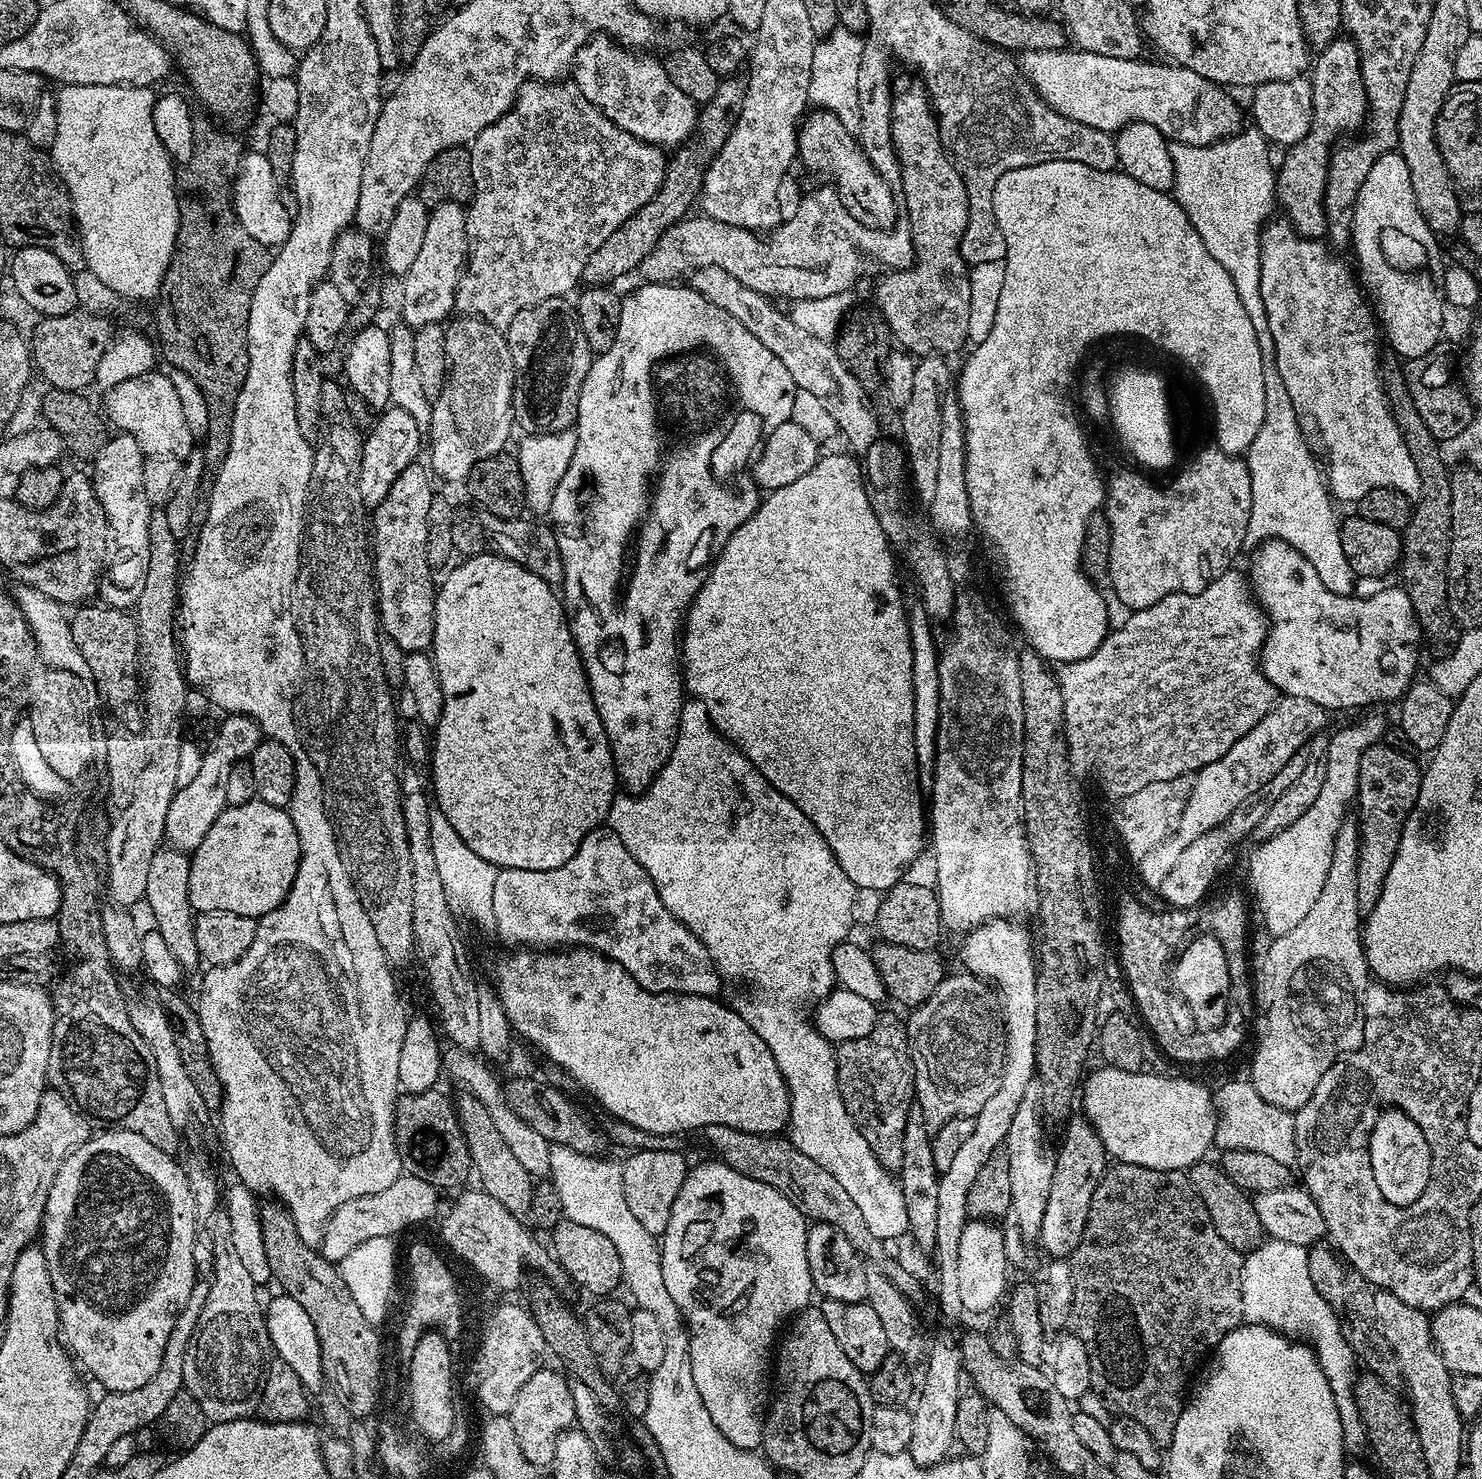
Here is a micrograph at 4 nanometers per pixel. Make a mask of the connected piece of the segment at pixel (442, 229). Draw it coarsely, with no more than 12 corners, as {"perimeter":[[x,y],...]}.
{"perimeter":[[448,200],[429,211],[402,277],[403,323],[453,315],[468,258],[469,217]]}

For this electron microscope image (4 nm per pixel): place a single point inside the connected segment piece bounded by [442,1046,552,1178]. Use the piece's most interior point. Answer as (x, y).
(470, 1073)

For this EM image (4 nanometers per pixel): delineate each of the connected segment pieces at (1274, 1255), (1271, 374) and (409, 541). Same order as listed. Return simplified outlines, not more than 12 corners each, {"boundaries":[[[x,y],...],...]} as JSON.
{"boundaries":[[[1268,1238],[1243,1261],[1245,1321],[1307,1341],[1345,1453],[1365,1451],[1358,1361],[1310,1282],[1308,1248]],[[1255,126],[1171,145],[1171,191],[1230,274],[1264,363],[1249,541],[1353,595],[1340,524],[1276,369],[1260,289],[1274,212]],[[406,466],[370,516],[378,619],[401,653],[432,647],[426,558],[434,476]]]}

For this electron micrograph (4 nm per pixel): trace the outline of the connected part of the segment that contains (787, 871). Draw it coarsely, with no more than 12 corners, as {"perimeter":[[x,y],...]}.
{"perimeter":[[684,701],[606,824],[788,1088],[786,1132],[881,1242],[900,1185],[804,1007],[856,885],[810,818]]}

